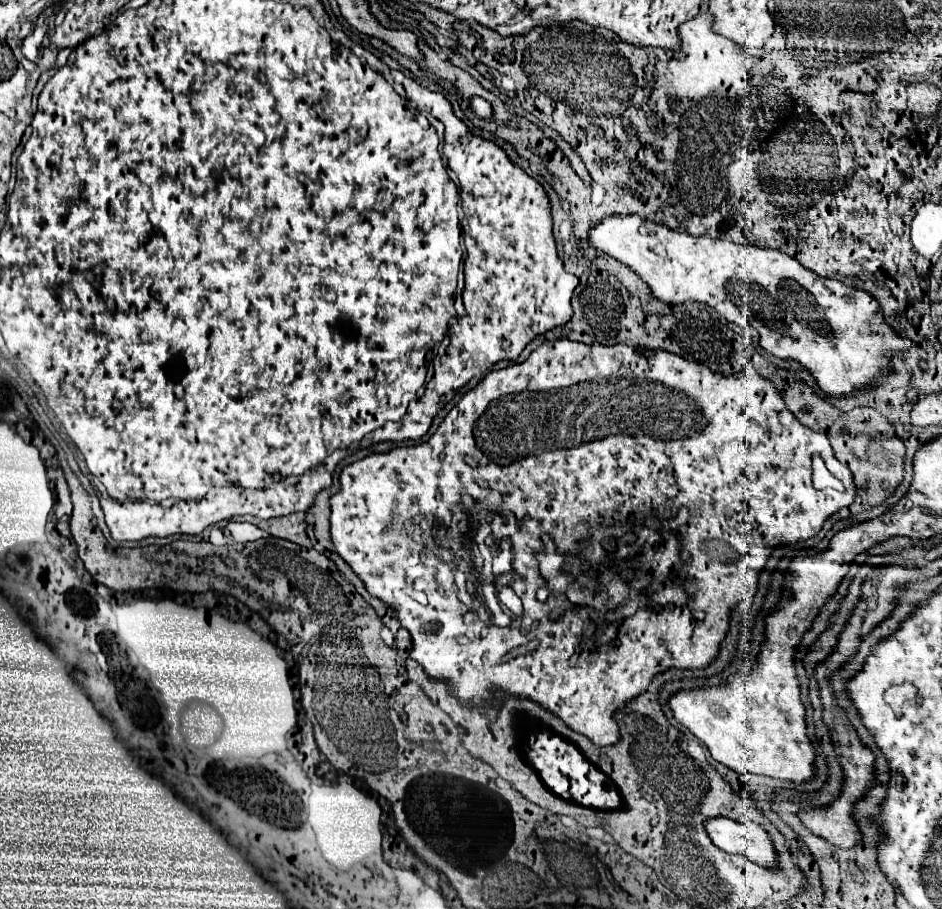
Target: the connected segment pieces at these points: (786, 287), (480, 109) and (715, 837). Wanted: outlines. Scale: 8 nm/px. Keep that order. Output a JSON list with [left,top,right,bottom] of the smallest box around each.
[[588,215,910,397],[470,97,492,121],[704,817,776,867]]

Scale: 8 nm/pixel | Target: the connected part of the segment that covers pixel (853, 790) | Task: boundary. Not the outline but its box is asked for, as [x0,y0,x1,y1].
[798,777,874,849]

